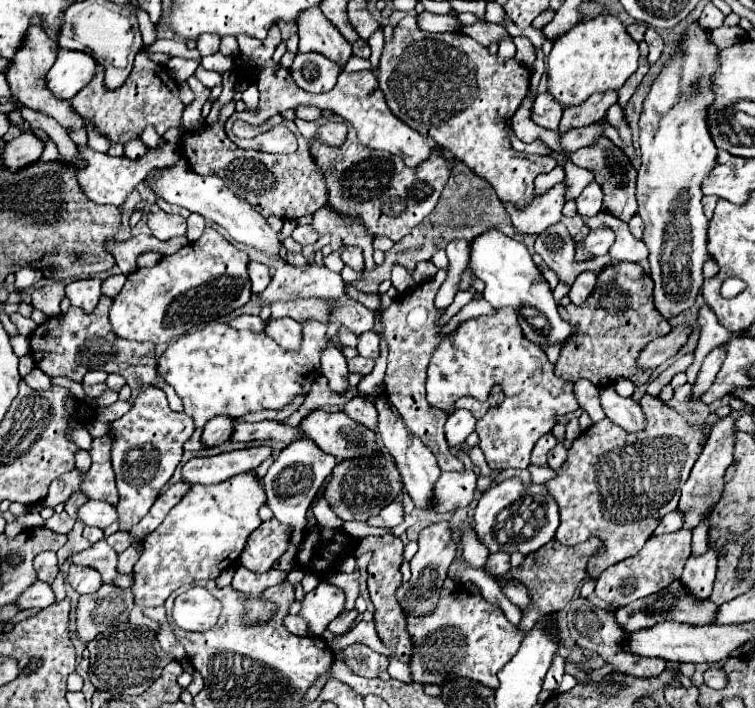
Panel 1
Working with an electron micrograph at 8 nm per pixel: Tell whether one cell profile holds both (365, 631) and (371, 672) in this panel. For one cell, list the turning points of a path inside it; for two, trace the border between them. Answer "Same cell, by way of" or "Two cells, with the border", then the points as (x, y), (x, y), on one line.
Two cells, with the border (341, 652), (345, 647), (352, 644), (363, 644), (374, 652), (389, 657)

